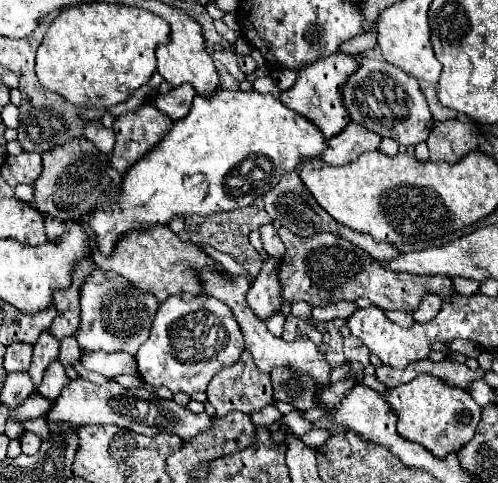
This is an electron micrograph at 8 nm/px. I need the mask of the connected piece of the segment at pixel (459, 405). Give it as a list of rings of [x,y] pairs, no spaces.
[[[417,375],[413,381],[391,389],[387,393],[387,401],[399,415],[399,435],[423,445],[437,457],[445,457],[447,453],[469,443],[475,435],[481,415],[481,407],[473,401],[467,389],[451,387],[449,383],[443,383],[443,379],[435,379],[431,375]]]

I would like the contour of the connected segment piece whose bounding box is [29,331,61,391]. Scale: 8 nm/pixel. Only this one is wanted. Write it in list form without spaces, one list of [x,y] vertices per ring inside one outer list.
[[[43,331],[39,341],[35,343],[33,361],[31,361],[31,367],[29,367],[29,375],[35,383],[35,391],[37,391],[37,385],[41,383],[41,377],[43,377],[43,371],[47,369],[47,365],[57,359],[59,343],[61,343],[61,339],[51,335],[51,331]]]

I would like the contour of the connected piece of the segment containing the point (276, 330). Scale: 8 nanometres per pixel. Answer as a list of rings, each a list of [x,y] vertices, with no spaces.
[[[275,311],[275,315],[267,321],[267,327],[269,327],[269,331],[271,331],[273,335],[281,335],[283,323],[285,323],[285,315],[283,315],[281,311]]]

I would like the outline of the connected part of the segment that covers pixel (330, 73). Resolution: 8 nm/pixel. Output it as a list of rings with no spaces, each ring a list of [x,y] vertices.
[[[339,51],[335,55],[329,55],[325,59],[315,61],[311,65],[305,65],[303,69],[299,69],[295,85],[285,89],[279,99],[289,109],[297,111],[299,115],[305,115],[315,125],[319,125],[325,139],[331,139],[333,135],[343,131],[343,127],[349,123],[347,107],[343,107],[343,83],[351,77],[351,73],[355,73],[355,67],[357,67],[359,59],[361,59],[361,53],[349,55],[349,53]]]

